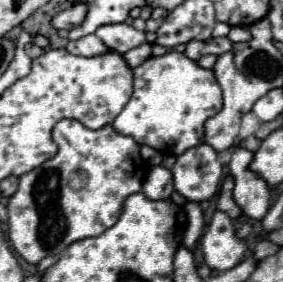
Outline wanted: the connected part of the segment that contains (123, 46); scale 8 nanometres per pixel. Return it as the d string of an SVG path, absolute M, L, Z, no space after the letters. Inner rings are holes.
M107 24L95 32L111 52L125 54L131 48L145 44L145 32L135 30L129 24Z

